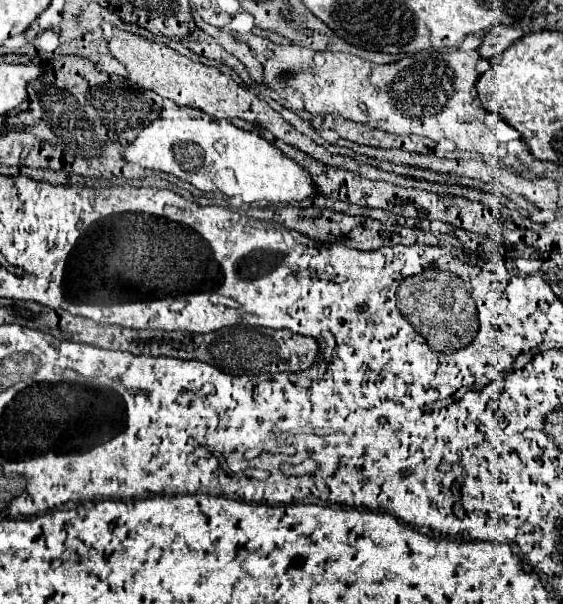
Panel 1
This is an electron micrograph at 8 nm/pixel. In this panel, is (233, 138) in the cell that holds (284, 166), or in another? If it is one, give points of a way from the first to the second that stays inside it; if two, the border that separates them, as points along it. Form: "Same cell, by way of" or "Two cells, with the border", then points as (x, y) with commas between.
Same cell, by way of (257, 155)

